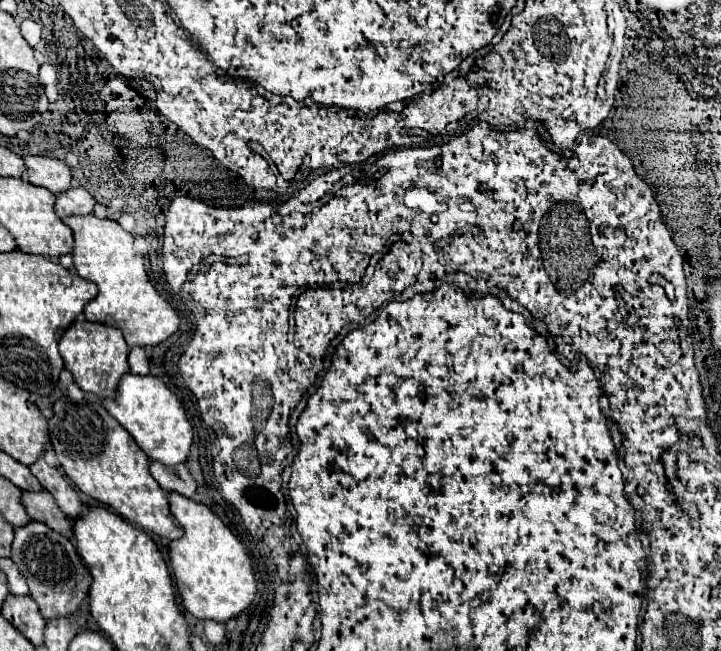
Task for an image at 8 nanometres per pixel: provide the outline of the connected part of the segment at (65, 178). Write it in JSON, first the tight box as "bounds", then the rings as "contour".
{"bounds":[24,157,72,195],"contour":[[[24,157],[26,161],[26,179],[32,185],[46,187],[54,195],[64,193],[72,187],[72,173],[64,161],[50,157]]]}

